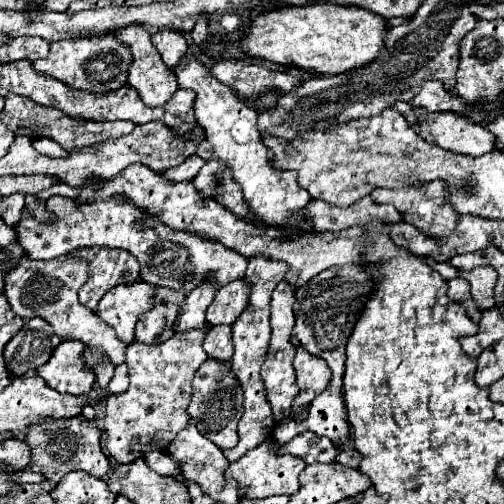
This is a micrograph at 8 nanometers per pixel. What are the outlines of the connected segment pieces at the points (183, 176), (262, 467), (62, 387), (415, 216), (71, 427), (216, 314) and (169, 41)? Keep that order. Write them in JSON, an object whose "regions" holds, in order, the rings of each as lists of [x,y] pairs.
{"regions":[[[[192,155],[182,165],[178,165],[176,169],[166,169],[164,175],[172,181],[192,181],[192,177],[196,177],[196,173],[200,171],[202,165],[204,165],[204,159]]],[[[276,439],[264,441],[262,445],[250,449],[236,463],[230,463],[226,477],[238,481],[240,497],[262,499],[262,497],[272,497],[272,495],[294,495],[300,489],[298,475],[304,471],[306,463],[300,457],[294,457],[294,455],[278,455],[276,447],[270,445],[272,441],[276,441]]],[[[62,341],[62,343],[56,347],[56,351],[52,353],[50,361],[44,363],[40,369],[36,369],[36,373],[38,373],[52,389],[56,389],[56,391],[60,391],[60,393],[86,395],[86,393],[94,387],[96,377],[94,377],[92,371],[88,371],[88,369],[84,367],[84,357],[82,357],[82,353],[84,353],[84,345],[82,345],[80,341]]],[[[430,181],[430,183],[422,183],[418,187],[408,185],[402,189],[374,189],[370,193],[370,197],[376,203],[394,205],[402,213],[402,221],[418,227],[426,237],[432,237],[432,239],[448,237],[456,229],[458,219],[460,219],[460,213],[456,213],[456,209],[448,201],[448,187],[444,181]]],[[[72,417],[64,421],[40,421],[40,425],[32,425],[32,429],[28,429],[24,437],[24,441],[32,445],[32,467],[28,469],[44,473],[48,481],[54,483],[58,483],[70,471],[86,471],[92,477],[106,475],[110,471],[110,463],[108,457],[102,453],[100,429],[96,427],[96,423],[98,423],[96,419],[88,423],[84,417],[76,417],[76,419]]],[[[244,279],[228,283],[220,287],[214,295],[214,301],[210,303],[206,311],[206,321],[214,325],[232,325],[238,315],[246,309],[248,301],[248,285],[244,285]]],[[[160,29],[152,33],[152,43],[154,47],[160,51],[164,63],[172,69],[174,65],[178,65],[178,61],[184,57],[188,45],[182,33],[178,31],[170,31],[170,29]]]]}

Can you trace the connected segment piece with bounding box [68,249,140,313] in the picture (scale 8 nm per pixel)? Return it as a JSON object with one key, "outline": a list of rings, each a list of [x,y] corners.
{"outline":[[[76,249],[74,253],[68,253],[68,255],[88,263],[88,281],[78,291],[78,297],[80,297],[80,303],[90,307],[94,313],[96,313],[98,301],[104,297],[106,291],[122,283],[134,283],[140,275],[140,265],[136,257],[132,257],[132,253],[124,253],[122,249],[116,249],[116,251],[114,249]]]}

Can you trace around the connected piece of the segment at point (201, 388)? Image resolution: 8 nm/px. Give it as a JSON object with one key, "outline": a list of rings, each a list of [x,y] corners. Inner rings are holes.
{"outline":[[[206,359],[200,369],[196,371],[196,377],[192,381],[194,393],[192,401],[188,405],[188,413],[196,419],[198,431],[208,437],[212,443],[216,443],[220,449],[234,447],[238,443],[238,421],[244,415],[244,391],[230,367],[230,363],[218,363],[214,359]]]}

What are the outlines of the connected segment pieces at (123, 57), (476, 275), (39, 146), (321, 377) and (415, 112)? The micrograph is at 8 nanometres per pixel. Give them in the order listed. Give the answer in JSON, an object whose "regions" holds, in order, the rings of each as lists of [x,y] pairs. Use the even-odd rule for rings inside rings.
{"regions":[[[[96,35],[96,37],[90,37],[90,39],[60,39],[60,41],[54,41],[50,45],[48,57],[34,61],[32,67],[36,69],[36,73],[58,79],[72,89],[104,93],[104,91],[116,91],[116,89],[120,89],[120,85],[126,83],[130,61],[132,61],[130,49],[120,45],[116,41],[116,37]]],[[[476,267],[472,271],[460,271],[460,277],[470,281],[470,293],[476,301],[478,309],[494,307],[494,285],[496,285],[496,269],[492,267]]],[[[34,139],[32,145],[34,145],[34,149],[36,149],[38,153],[42,153],[42,155],[64,157],[64,149],[62,149],[58,143],[54,143],[52,139]]],[[[296,349],[296,359],[294,359],[296,375],[298,375],[298,387],[300,393],[296,395],[292,403],[292,415],[300,417],[304,407],[314,401],[316,395],[320,395],[332,379],[332,371],[326,365],[324,359],[312,357],[310,353],[304,353],[304,349]]],[[[394,103],[392,109],[396,109],[398,113],[404,115],[404,119],[408,121],[408,125],[428,143],[432,145],[438,145],[442,149],[450,149],[450,151],[456,151],[456,153],[462,153],[462,155],[472,155],[472,157],[478,157],[478,155],[484,155],[488,151],[492,151],[492,133],[488,133],[486,127],[482,125],[472,125],[470,121],[460,121],[460,117],[452,117],[452,113],[428,113],[426,109],[420,109],[412,103]]]]}

